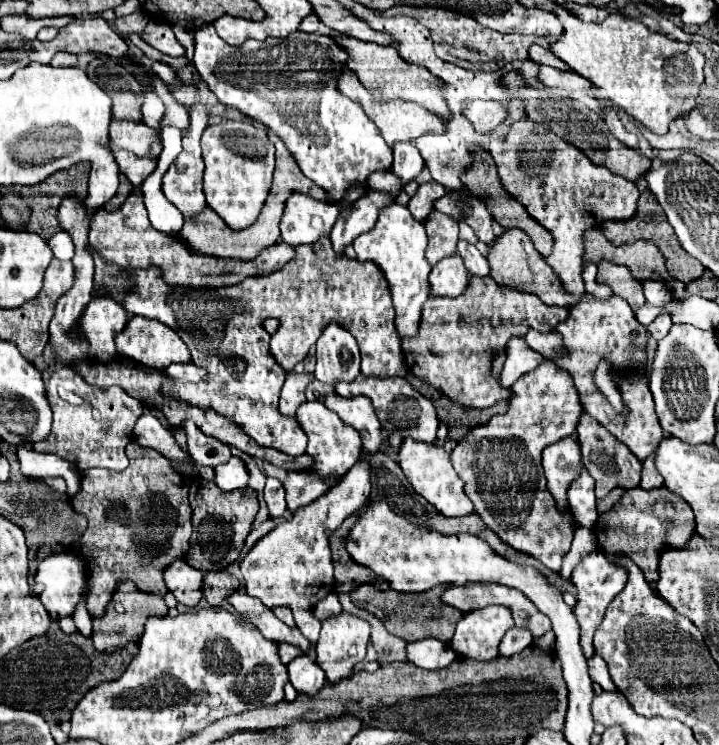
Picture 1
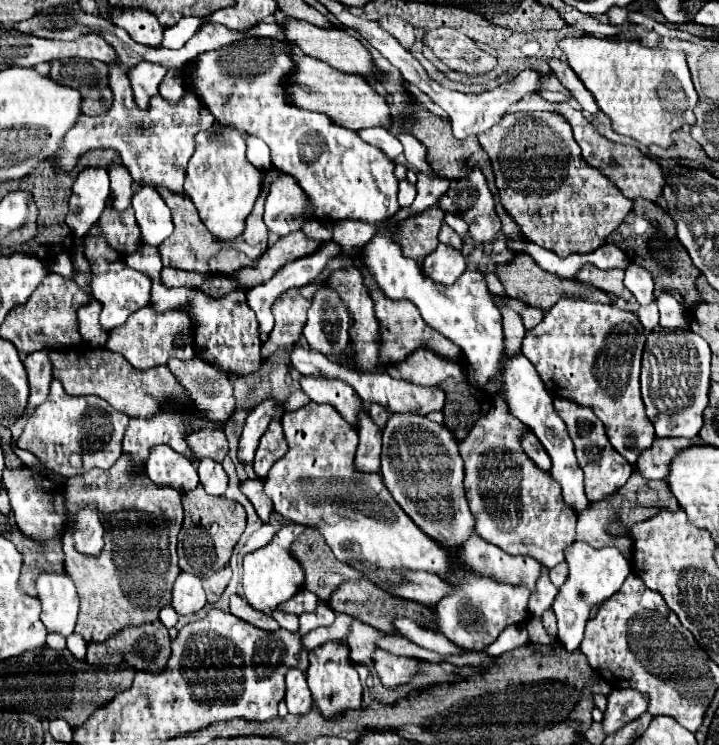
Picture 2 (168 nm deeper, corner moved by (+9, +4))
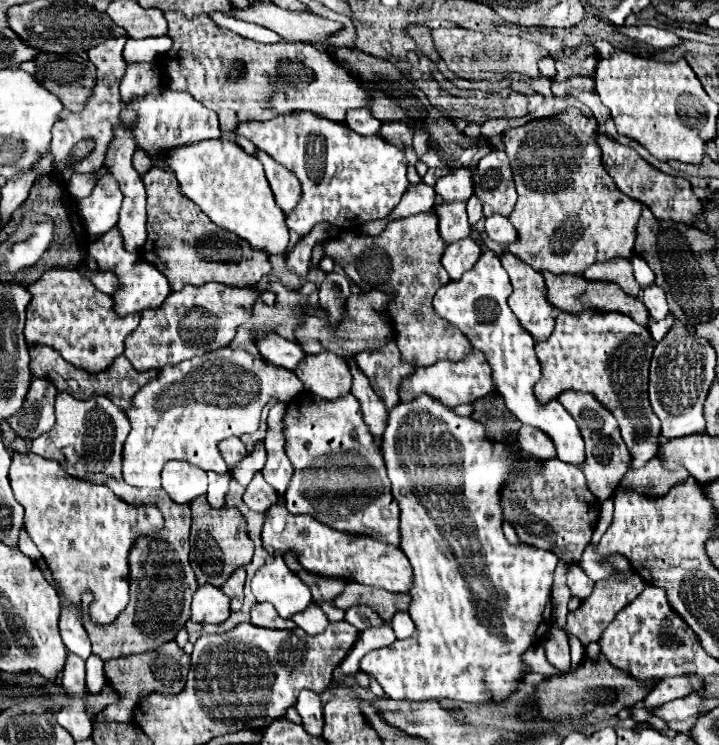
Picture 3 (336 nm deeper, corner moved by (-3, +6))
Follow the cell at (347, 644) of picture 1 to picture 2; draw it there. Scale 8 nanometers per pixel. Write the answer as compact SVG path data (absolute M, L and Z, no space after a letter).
M328 641L310 651L310 667L306 671L308 687L312 691L312 699L322 717L332 719L340 717L346 711L356 711L362 707L362 685L356 669L350 663L350 649L346 643Z

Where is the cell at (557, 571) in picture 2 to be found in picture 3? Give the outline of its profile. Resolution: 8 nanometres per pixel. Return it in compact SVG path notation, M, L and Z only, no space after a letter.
M573 563L566 574L567 584L573 596L580 600L586 599L593 591L594 582L589 579L581 567Z

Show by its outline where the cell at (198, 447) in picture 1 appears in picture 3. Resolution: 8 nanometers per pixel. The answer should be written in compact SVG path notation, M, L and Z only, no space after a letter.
M228 437L224 441L220 441L218 445L224 461L228 463L228 469L232 469L238 461L242 461L246 457L246 447L238 437Z

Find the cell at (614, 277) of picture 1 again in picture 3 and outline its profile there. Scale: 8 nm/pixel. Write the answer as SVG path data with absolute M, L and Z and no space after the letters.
M610 259L606 263L594 263L592 267L588 267L582 273L584 279L590 281L612 281L618 283L622 287L622 291L626 291L628 295L638 295L640 285L636 283L634 275L632 275L632 263L628 259Z

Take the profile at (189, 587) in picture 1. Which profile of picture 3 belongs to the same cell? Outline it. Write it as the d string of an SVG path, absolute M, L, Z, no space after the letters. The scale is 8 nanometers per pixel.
M210 583L200 585L192 599L192 621L194 623L222 623L230 615L230 599L220 587Z

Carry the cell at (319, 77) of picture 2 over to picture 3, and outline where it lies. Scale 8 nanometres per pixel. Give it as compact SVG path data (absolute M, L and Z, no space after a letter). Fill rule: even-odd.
M170 11L166 13L166 21L168 21L168 35L174 39L174 47L166 53L166 67L164 67L168 71L168 89L188 91L192 97L196 97L196 101L214 109L220 117L222 131L234 131L240 119L270 119L280 113L292 113L292 111L312 111L316 115L324 115L326 119L342 123L350 109L370 107L372 103L368 89L348 69L338 65L324 49L316 49L308 43L252 41L240 37L234 31L216 27L216 23L208 15L200 15L190 21L184 19L184 15L176 15ZM236 59L242 61L246 69L240 81L230 83L226 81L226 71Z

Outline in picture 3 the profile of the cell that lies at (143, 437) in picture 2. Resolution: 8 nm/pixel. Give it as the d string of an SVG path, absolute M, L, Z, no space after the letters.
M220 349L220 351L210 351L204 353L202 357L194 357L190 361L182 361L172 367L162 367L158 379L150 381L144 385L134 395L134 407L126 411L132 431L124 443L124 481L132 487L160 487L160 471L168 459L180 459L188 461L190 465L196 465L204 471L216 471L216 473L226 473L228 467L220 459L218 443L220 439L232 437L232 435L244 435L244 433L254 433L260 423L260 413L264 405L276 397L280 401L290 401L294 399L304 385L296 377L294 371L276 367L272 363L264 361L254 361L250 353L240 351L240 349Z

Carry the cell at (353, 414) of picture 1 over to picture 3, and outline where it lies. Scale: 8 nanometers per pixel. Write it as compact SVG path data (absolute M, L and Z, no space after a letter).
M330 353L308 355L308 359L304 359L294 373L304 383L306 391L324 399L338 399L348 395L352 389L352 373L348 363Z

